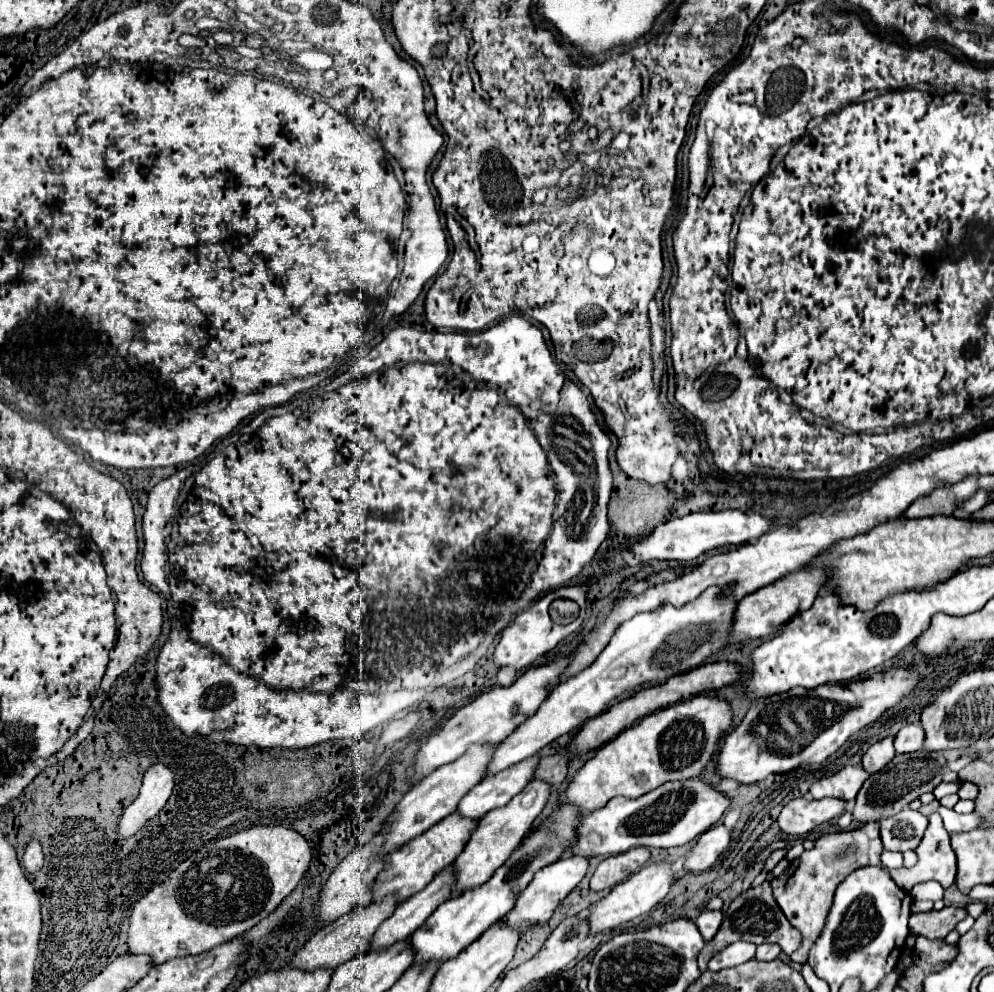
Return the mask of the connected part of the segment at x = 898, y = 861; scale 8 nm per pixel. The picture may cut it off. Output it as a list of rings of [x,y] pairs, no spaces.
[[[884,850],[882,852],[882,862],[888,868],[900,868],[902,866],[902,854],[900,852],[888,852],[888,850]]]

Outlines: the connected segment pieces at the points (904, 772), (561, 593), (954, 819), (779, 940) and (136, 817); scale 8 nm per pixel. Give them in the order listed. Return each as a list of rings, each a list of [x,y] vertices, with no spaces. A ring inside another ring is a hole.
[[[912,752],[912,754],[896,754],[890,764],[886,764],[880,772],[870,774],[870,778],[864,782],[864,788],[860,788],[856,796],[854,806],[854,820],[856,822],[876,822],[888,816],[898,814],[902,808],[906,808],[912,800],[920,798],[924,792],[932,792],[944,776],[946,758],[940,752]]]
[[[572,584],[572,586],[564,586],[564,588],[558,588],[558,590],[552,590],[540,598],[536,598],[532,602],[532,606],[524,612],[520,612],[516,616],[516,620],[504,628],[502,632],[502,638],[496,646],[496,652],[494,652],[494,662],[498,666],[514,666],[516,670],[526,670],[538,656],[544,656],[548,650],[552,650],[560,640],[564,640],[568,634],[572,634],[580,622],[574,622],[570,626],[560,626],[560,624],[554,624],[548,616],[548,606],[552,600],[556,598],[570,598],[570,600],[576,600],[580,602],[580,606],[586,604],[586,586],[584,584]]]
[[[940,806],[938,812],[940,812],[948,832],[964,832],[964,830],[978,828],[978,816],[976,814],[958,814],[958,812],[944,808],[944,806]]]
[[[754,888],[754,890],[746,890],[744,894],[740,894],[728,908],[726,912],[726,918],[718,930],[718,934],[702,948],[700,956],[698,956],[698,966],[700,966],[700,972],[706,972],[708,970],[708,962],[714,954],[718,954],[722,948],[726,948],[728,944],[732,942],[752,942],[752,944],[764,944],[764,942],[772,942],[772,944],[778,944],[782,948],[782,952],[786,954],[792,954],[800,942],[802,942],[802,936],[796,928],[790,926],[790,922],[786,920],[784,912],[778,908],[778,904],[774,902],[772,898],[772,888]]]
[[[154,764],[144,774],[144,784],[138,798],[122,812],[116,834],[120,840],[132,838],[146,826],[148,820],[160,814],[174,788],[174,772],[164,764]]]

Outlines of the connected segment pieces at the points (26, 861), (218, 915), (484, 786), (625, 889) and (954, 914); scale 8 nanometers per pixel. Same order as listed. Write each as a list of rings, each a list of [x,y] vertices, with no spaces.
[[[30,840],[26,852],[24,852],[24,858],[22,858],[22,864],[24,864],[24,870],[30,872],[30,874],[36,874],[38,870],[42,870],[42,864],[44,864],[44,856],[42,856],[42,848],[36,840]]]
[[[254,826],[242,830],[234,836],[220,838],[206,844],[194,852],[186,862],[182,862],[168,880],[156,884],[146,896],[142,896],[130,916],[128,944],[132,954],[150,954],[154,964],[162,964],[172,958],[182,958],[190,954],[202,954],[218,944],[224,944],[264,920],[278,904],[298,886],[312,860],[312,848],[304,836],[284,826]]]
[[[534,756],[532,760],[522,760],[512,768],[504,768],[504,772],[496,776],[486,776],[460,800],[458,812],[466,818],[480,820],[486,812],[506,806],[534,778],[538,762],[540,756]]]
[[[648,864],[648,866],[644,866],[640,872],[632,874],[626,882],[614,886],[608,896],[604,896],[602,900],[598,900],[596,904],[592,904],[588,908],[590,934],[596,936],[604,930],[612,930],[624,922],[630,922],[630,920],[650,912],[668,894],[672,882],[674,880],[672,880],[672,872],[670,872],[670,864]]]
[[[944,908],[940,912],[930,910],[922,913],[912,913],[909,919],[909,929],[912,934],[928,939],[944,939],[954,926],[968,916],[966,908]]]

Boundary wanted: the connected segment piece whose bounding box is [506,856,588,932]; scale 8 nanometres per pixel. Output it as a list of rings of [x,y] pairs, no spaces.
[[[584,856],[560,858],[558,862],[542,868],[534,876],[534,880],[528,884],[528,888],[518,896],[518,902],[516,902],[514,910],[506,914],[508,924],[520,924],[520,930],[526,932],[530,926],[550,920],[554,908],[580,884],[580,880],[586,876],[586,870],[588,870],[588,858],[584,858]]]

